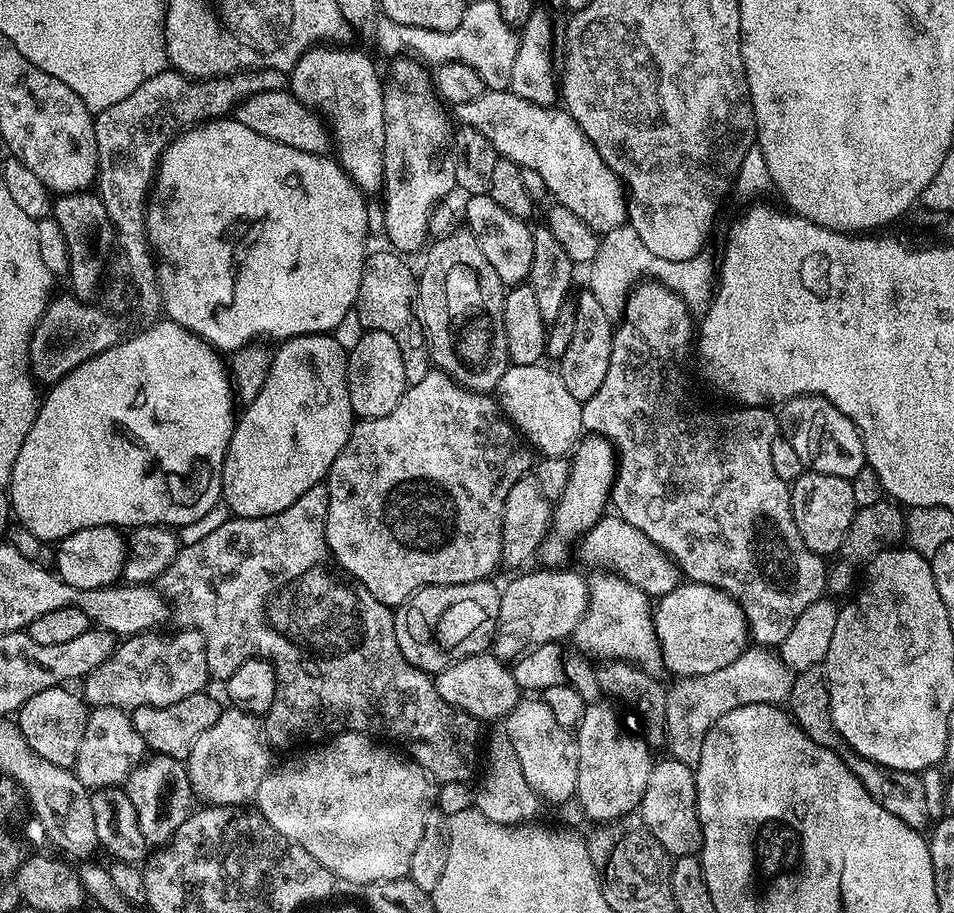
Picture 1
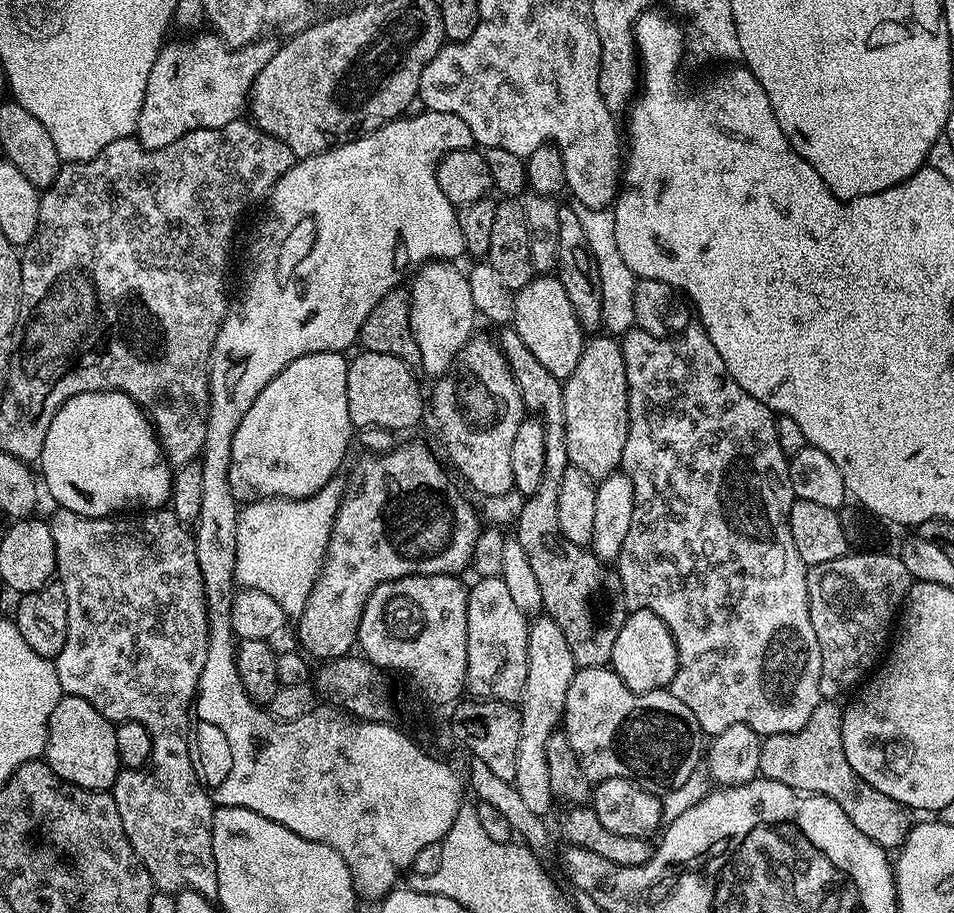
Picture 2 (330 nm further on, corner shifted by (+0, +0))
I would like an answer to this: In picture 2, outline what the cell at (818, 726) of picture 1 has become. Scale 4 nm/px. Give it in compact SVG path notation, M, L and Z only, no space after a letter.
M825 699L814 710L814 714L810 714L810 722L806 722L806 726L802 726L802 730L798 730L794 734L776 734L763 737L760 741L760 753L758 754L759 775L766 780L782 782L798 792L825 796L838 802L838 806L842 806L842 810L846 810L846 818L850 818L850 822L854 822L854 826L858 826L858 830L862 830L862 834L866 834L866 838L873 840L879 848L899 849L905 838L908 837L909 830L912 829L913 813L902 802L870 787L852 769L850 762L846 762L846 750L842 746L844 708L836 704L839 703L835 699Z

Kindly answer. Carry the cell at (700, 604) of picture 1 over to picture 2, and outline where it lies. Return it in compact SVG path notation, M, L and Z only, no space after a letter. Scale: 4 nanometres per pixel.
M650 610L629 611L622 630L618 630L610 667L618 674L618 678L622 678L625 686L635 692L667 689L678 670L678 650L666 622L662 622L662 618Z

